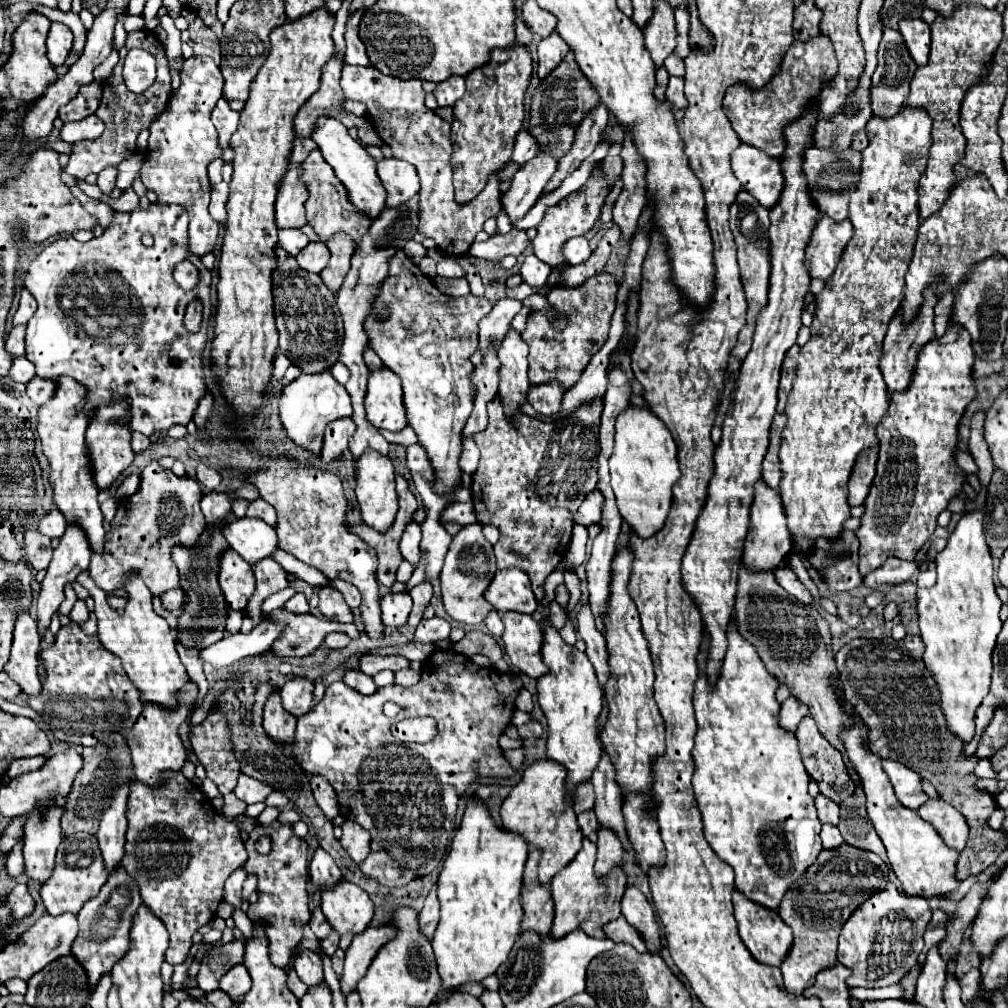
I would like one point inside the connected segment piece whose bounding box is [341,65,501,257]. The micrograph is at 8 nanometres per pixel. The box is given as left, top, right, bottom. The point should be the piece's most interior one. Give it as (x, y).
(396, 110)

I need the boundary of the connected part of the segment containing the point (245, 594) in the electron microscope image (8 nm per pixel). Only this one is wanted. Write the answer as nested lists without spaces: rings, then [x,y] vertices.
[[[227,549],[223,553],[219,583],[227,597],[229,609],[243,611],[255,591],[255,577],[251,565],[247,565],[247,561],[243,561],[243,557],[239,557],[233,549]]]

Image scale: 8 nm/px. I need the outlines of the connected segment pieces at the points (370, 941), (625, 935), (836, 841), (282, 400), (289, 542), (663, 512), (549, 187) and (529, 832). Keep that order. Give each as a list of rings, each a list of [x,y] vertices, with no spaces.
[[[383,925],[383,927],[369,927],[363,933],[359,933],[359,937],[353,937],[353,943],[345,955],[345,971],[341,977],[345,995],[349,995],[355,989],[355,985],[375,959],[377,951],[385,943],[389,943],[395,937],[395,933],[397,929],[393,925]]]
[[[621,915],[619,919],[615,919],[615,921],[609,921],[603,931],[607,933],[607,939],[611,939],[611,941],[615,941],[615,943],[629,943],[629,945],[633,945],[639,953],[647,951],[647,949],[645,949],[645,941],[639,937],[639,933],[635,931],[635,927],[631,927],[631,925],[625,921],[623,915]]]
[[[823,825],[821,839],[823,839],[823,849],[839,849],[841,845],[845,845],[839,829],[833,825]]]
[[[323,371],[319,375],[301,373],[293,383],[285,387],[283,395],[279,397],[279,419],[287,439],[313,455],[321,455],[327,425],[335,419],[351,417],[351,413],[353,409],[349,393],[331,377],[329,371]]]
[[[265,457],[267,471],[251,477],[249,481],[259,489],[259,495],[275,507],[277,511],[277,535],[279,547],[309,567],[315,567],[329,579],[343,579],[353,583],[363,595],[361,619],[369,639],[381,639],[385,635],[385,625],[381,621],[379,591],[375,565],[377,557],[371,547],[367,547],[359,537],[347,533],[345,513],[347,499],[343,495],[343,485],[337,475],[317,469],[301,469],[295,459]]]
[[[631,405],[617,419],[615,449],[609,459],[609,467],[611,487],[621,517],[629,523],[631,531],[637,537],[653,537],[665,525],[671,507],[671,487],[679,479],[677,445],[669,429],[649,409],[639,409]]]
[[[597,103],[579,121],[579,125],[575,129],[575,141],[573,141],[571,151],[565,157],[559,159],[555,177],[551,177],[551,181],[545,185],[545,189],[543,189],[541,195],[547,195],[547,193],[555,191],[569,173],[573,173],[575,169],[579,169],[579,165],[593,153],[593,149],[601,141],[603,131],[607,127],[607,121],[609,121],[609,109],[603,103]]]
[[[537,761],[525,769],[523,779],[511,789],[509,797],[501,805],[503,827],[521,835],[529,851],[541,851],[537,869],[537,881],[541,885],[549,885],[549,881],[575,859],[583,841],[583,833],[573,811],[573,799],[567,799],[565,793],[565,773],[567,771],[563,771],[563,767],[555,765],[553,761]]]

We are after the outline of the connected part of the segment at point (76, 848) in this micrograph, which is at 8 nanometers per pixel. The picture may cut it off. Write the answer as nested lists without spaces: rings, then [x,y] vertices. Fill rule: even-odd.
[[[75,833],[75,837],[65,837],[63,843],[65,845],[59,847],[59,855],[51,877],[41,885],[41,899],[49,915],[61,915],[65,911],[77,915],[85,901],[95,897],[109,879],[109,871],[103,865],[103,857],[95,835]]]

